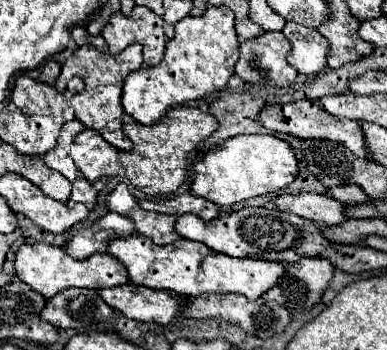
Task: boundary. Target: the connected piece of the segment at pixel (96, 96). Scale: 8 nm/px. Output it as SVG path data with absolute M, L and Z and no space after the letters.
M133 43L127 49L123 49L117 55L111 53L101 53L97 51L93 45L83 45L79 47L61 67L61 75L57 77L55 87L59 91L65 91L67 81L71 77L81 77L85 81L85 91L81 91L79 95L73 95L71 105L75 109L75 117L87 127L87 129L95 129L97 133L101 133L101 137L105 137L105 141L109 141L113 147L117 147L119 151L129 151L133 145L129 141L129 137L123 133L123 105L121 105L121 89L123 89L123 81L129 73L141 69L143 65L143 55L141 55L141 45Z

